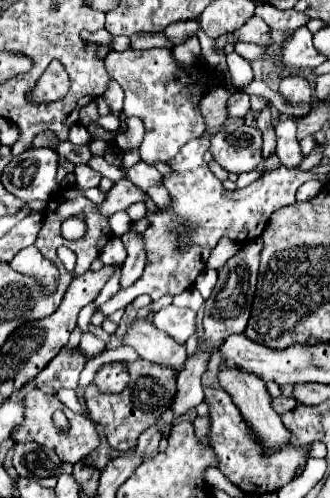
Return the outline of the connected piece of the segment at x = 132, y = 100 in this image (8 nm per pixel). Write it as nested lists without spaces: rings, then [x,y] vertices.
[[[147,49],[147,51],[109,51],[105,57],[105,69],[111,79],[115,79],[125,91],[125,115],[139,117],[145,125],[145,137],[139,147],[139,155],[145,163],[169,161],[175,157],[191,139],[205,133],[205,119],[197,105],[221,79],[215,71],[201,65],[181,65],[175,61],[171,49]]]

